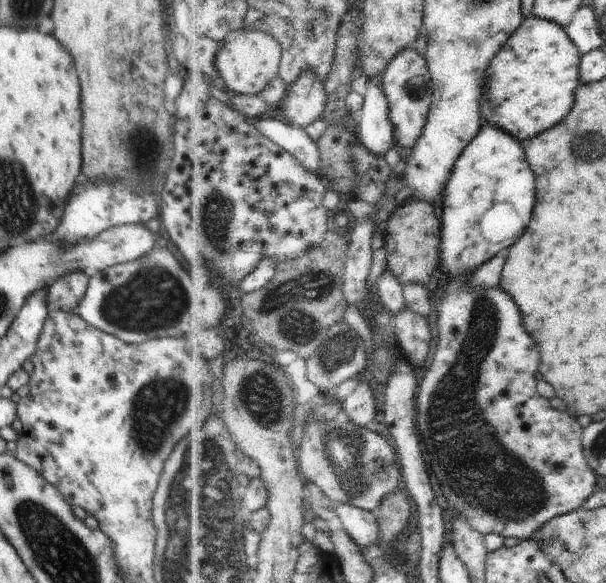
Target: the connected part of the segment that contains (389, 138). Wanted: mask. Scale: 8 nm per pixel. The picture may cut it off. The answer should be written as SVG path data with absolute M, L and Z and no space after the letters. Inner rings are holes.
M383 76L369 80L359 119L358 136L376 156L384 157L392 148L397 148L390 99L383 85Z

